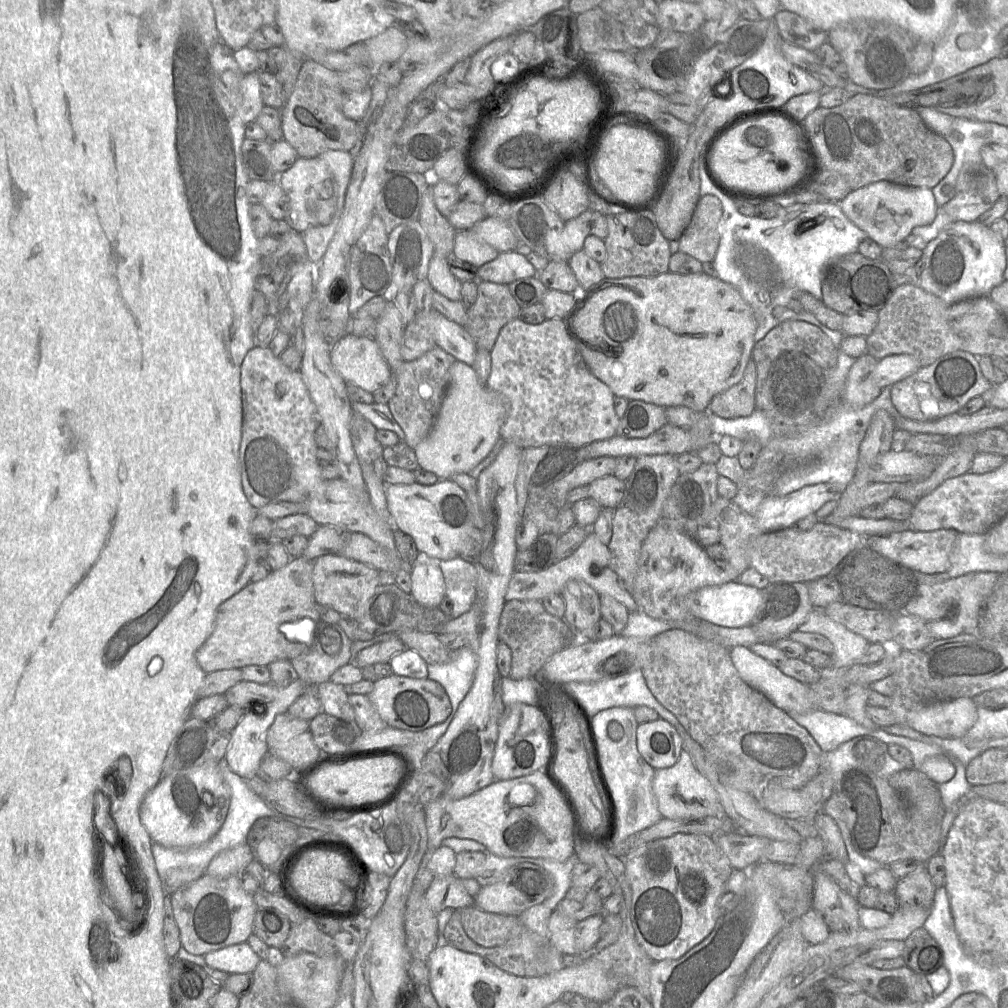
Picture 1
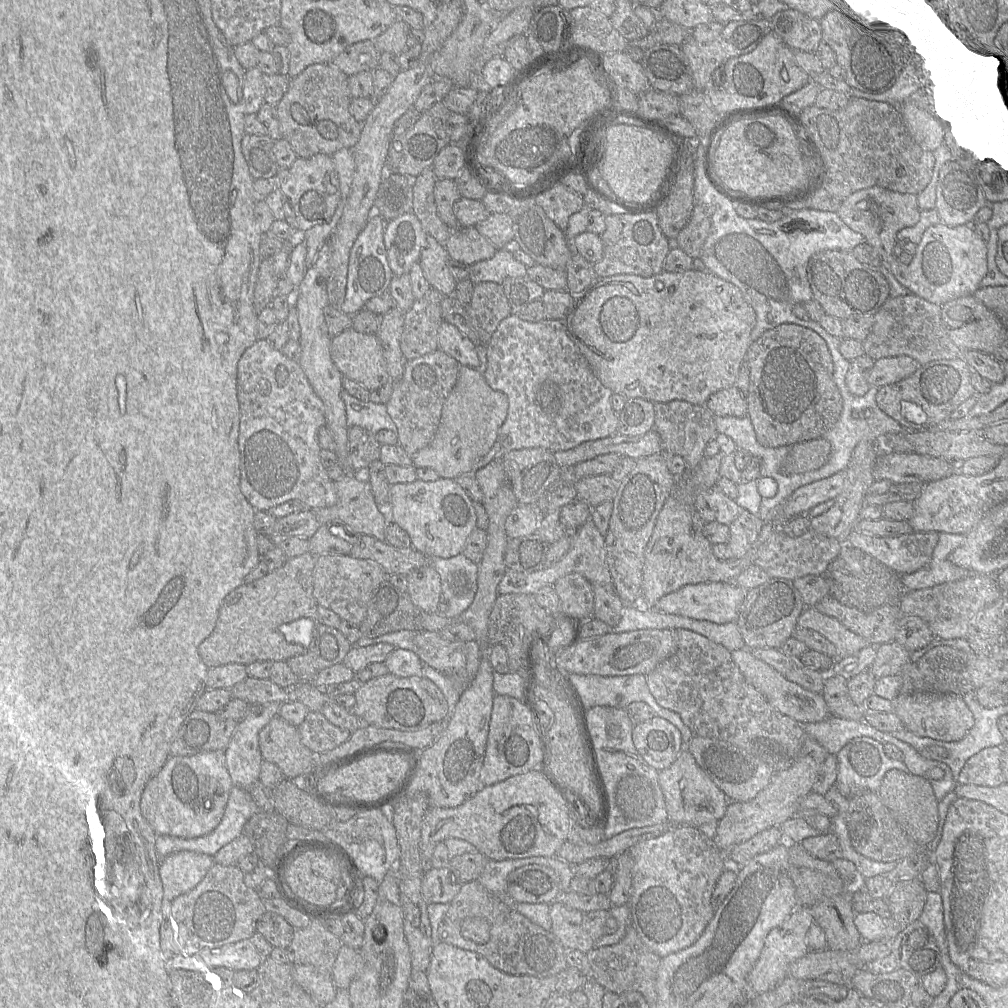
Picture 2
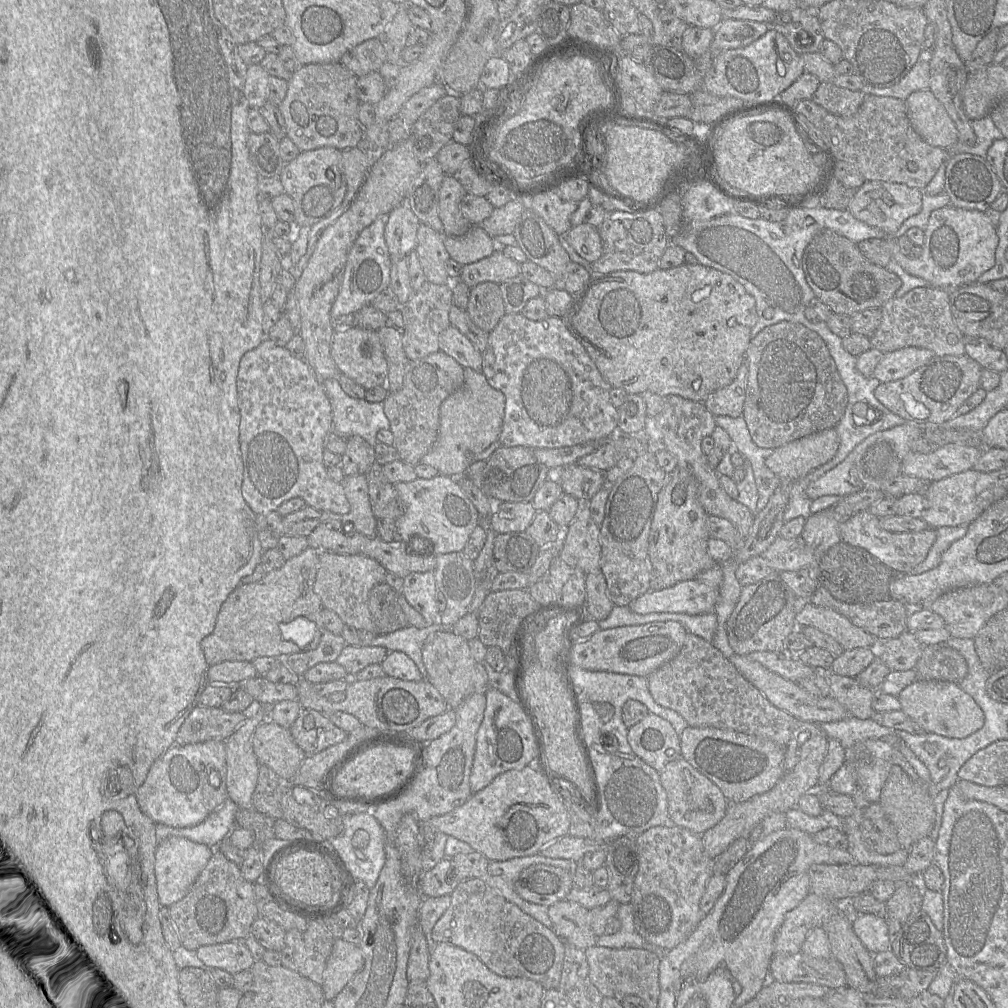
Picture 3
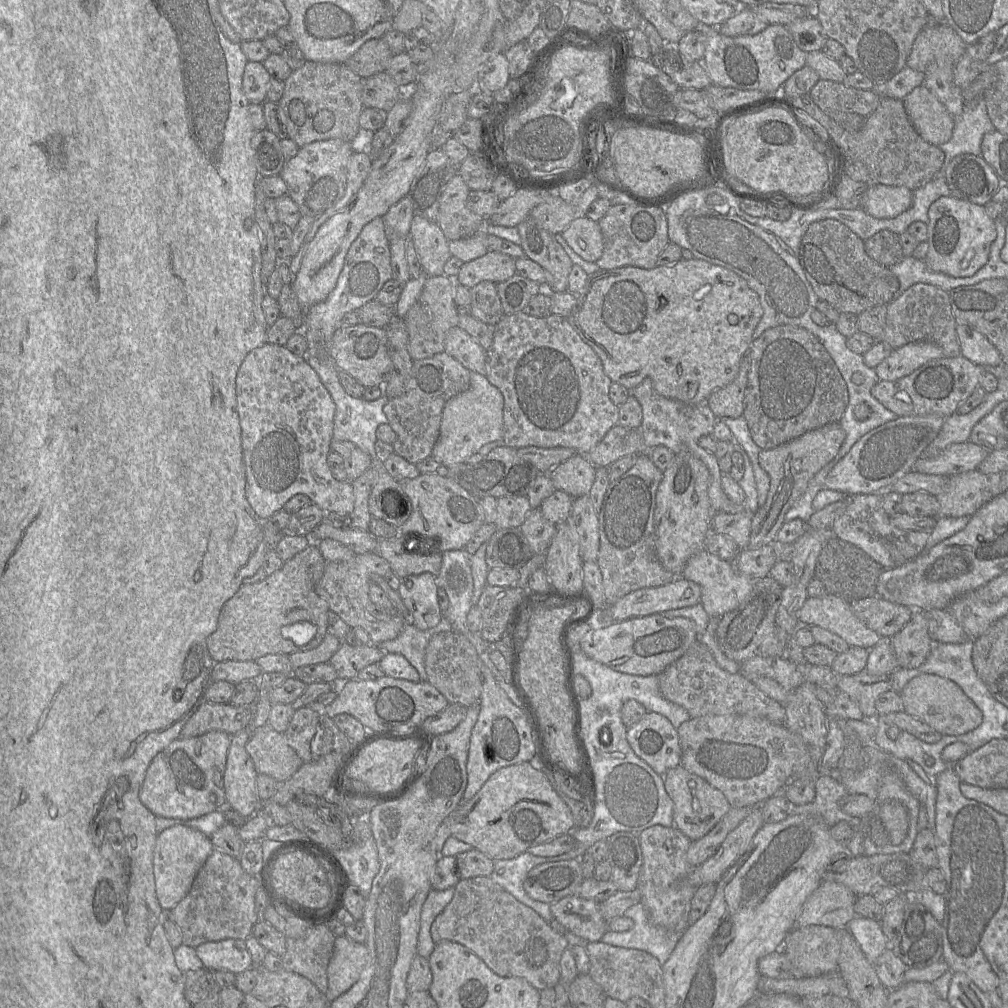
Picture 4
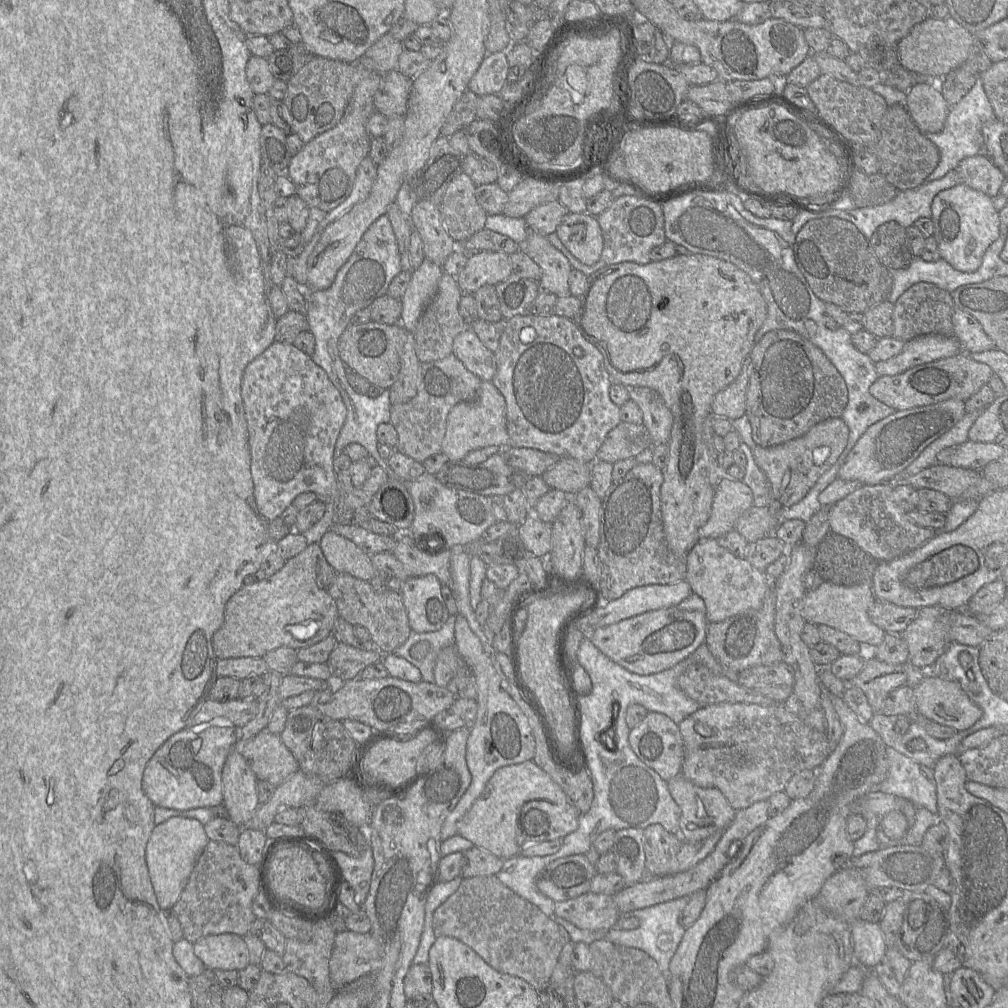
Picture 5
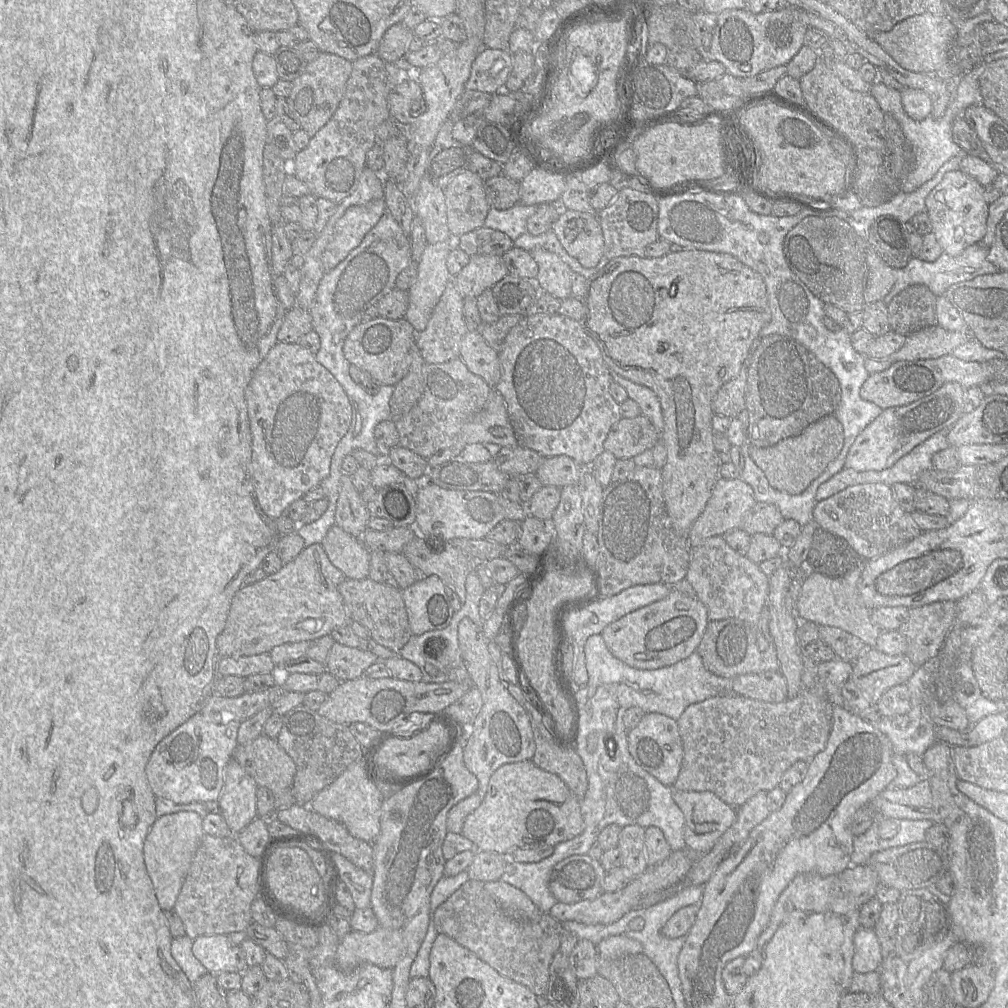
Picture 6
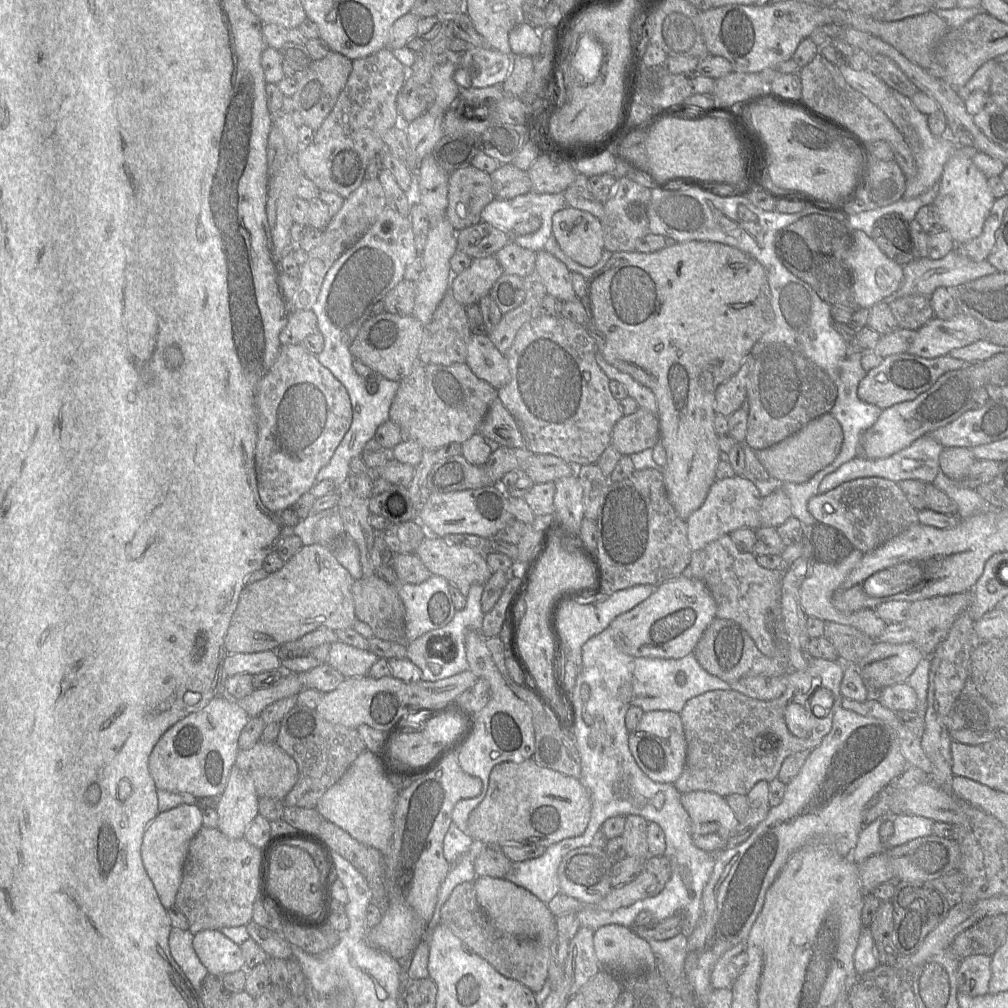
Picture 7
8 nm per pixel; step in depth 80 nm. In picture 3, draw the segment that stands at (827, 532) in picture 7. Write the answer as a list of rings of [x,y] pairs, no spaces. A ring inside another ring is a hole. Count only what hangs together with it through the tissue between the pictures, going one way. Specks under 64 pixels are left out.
[[[843,540],[830,547],[812,570],[819,583],[836,599],[847,603],[870,603],[891,599],[890,582],[897,575],[892,568],[866,549]]]

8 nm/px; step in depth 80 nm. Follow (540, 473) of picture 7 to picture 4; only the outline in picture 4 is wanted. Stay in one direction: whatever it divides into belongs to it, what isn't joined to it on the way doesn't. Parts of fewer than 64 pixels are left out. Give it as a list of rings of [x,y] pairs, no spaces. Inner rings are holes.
[[[576,454],[549,473],[556,490],[561,490],[573,498],[588,495],[595,480],[596,466],[582,454]]]

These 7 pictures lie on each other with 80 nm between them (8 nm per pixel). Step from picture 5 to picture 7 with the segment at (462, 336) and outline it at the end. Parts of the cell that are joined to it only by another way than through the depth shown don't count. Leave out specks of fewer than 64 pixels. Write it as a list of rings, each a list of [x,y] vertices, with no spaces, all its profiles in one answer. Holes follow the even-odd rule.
[[[472,334],[468,343],[466,364],[478,378],[485,380],[495,389],[500,389],[510,382],[507,359],[487,334]]]

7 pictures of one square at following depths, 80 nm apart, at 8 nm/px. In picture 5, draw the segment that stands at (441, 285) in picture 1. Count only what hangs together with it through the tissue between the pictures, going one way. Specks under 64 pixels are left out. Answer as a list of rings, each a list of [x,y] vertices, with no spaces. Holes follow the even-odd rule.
[[[417,201],[411,212],[411,223],[423,243],[424,257],[442,266],[458,243],[446,231],[440,213],[440,205]]]

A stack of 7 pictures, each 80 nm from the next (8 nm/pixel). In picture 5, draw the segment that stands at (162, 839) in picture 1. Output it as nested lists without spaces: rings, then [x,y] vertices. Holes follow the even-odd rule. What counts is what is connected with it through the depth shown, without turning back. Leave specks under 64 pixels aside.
[[[228,724],[192,730],[184,728],[168,738],[147,762],[142,788],[158,807],[189,810],[213,807],[223,802],[222,769],[239,739],[239,730]]]

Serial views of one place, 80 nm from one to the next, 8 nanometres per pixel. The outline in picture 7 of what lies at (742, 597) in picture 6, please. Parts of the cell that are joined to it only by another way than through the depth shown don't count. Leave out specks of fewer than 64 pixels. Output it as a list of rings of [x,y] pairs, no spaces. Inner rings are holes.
[[[723,535],[703,549],[692,552],[687,574],[701,581],[716,602],[716,618],[729,619],[740,624],[767,657],[775,655],[773,636],[768,632],[767,613],[779,605],[782,572],[759,566],[756,555],[741,552],[730,535]]]

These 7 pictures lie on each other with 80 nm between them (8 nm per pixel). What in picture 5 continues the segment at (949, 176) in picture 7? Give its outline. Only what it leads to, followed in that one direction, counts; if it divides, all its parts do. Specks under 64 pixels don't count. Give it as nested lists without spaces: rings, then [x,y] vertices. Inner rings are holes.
[[[964,183],[939,192],[932,201],[932,222],[941,259],[961,272],[974,272],[987,248],[999,238],[999,215],[992,198]]]

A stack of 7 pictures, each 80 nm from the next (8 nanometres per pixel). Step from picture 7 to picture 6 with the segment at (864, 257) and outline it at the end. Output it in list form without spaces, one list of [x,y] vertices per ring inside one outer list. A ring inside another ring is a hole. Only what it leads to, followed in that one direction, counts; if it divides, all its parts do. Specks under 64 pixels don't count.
[[[867,247],[867,281],[864,289],[866,304],[882,301],[892,290],[896,281],[896,269],[886,264],[875,250]]]

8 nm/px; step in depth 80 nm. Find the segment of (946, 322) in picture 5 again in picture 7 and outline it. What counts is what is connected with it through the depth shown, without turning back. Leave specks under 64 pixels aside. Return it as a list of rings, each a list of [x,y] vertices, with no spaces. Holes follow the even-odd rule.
[[[923,295],[900,297],[889,304],[898,328],[917,331],[934,317],[930,298]]]

